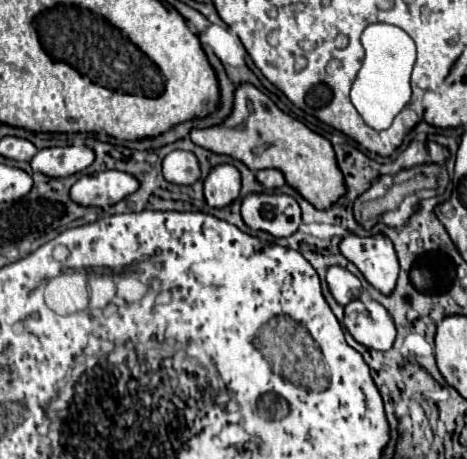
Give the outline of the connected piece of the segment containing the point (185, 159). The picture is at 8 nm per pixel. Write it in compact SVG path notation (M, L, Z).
M171 151L163 159L163 175L167 181L177 185L191 185L199 179L199 163L191 151Z

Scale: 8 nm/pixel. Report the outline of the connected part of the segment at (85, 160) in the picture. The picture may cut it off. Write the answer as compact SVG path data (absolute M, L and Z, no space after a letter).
M83 143L83 145L41 149L31 159L31 167L49 177L69 177L87 169L93 161L95 161L95 151Z

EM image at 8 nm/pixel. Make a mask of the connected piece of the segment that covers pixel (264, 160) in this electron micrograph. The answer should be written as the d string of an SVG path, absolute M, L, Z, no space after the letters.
M237 85L233 93L233 109L221 125L207 129L191 129L191 141L221 155L231 155L243 161L251 171L259 169L281 169L285 181L295 187L311 205L317 209L327 209L343 193L345 183L337 167L331 143L313 133L301 121L285 115L277 105L263 95L259 89L249 85Z

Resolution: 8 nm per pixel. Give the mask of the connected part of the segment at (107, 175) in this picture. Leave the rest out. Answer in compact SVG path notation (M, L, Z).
M111 169L95 175L83 175L71 187L71 199L77 201L79 205L107 207L119 203L137 189L139 189L139 181L131 173Z

